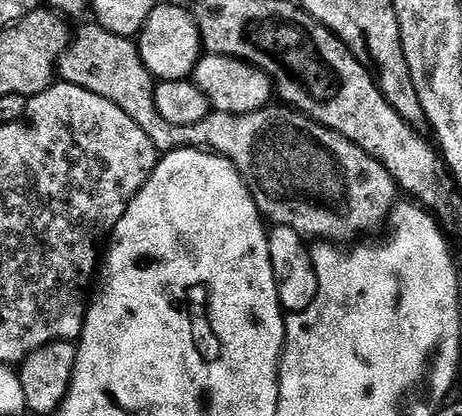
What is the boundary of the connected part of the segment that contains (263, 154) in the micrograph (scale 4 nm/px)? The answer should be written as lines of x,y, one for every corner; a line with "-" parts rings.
90,21
73,36
72,42
62,52
56,68
61,82
74,83
88,89
124,109
134,121
150,134
151,139
163,139
170,149
197,147
209,149
230,160
238,151
250,152
258,143
258,163
252,171
262,171
262,179
270,187
298,187
298,191
314,191
326,199
364,199
364,203
338,203
342,211
350,211
358,223
372,223
381,228
394,210
400,188
379,159
357,147
348,137
299,115
293,109
270,111
263,109
252,115
223,115
205,119
197,127
167,127
154,104
156,80
142,63
138,48
125,35
117,35

